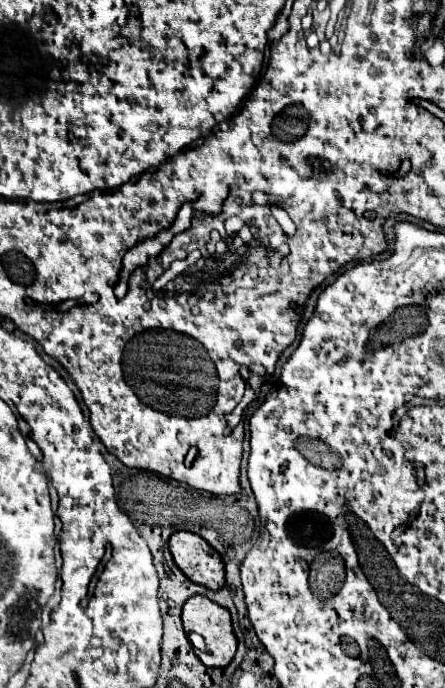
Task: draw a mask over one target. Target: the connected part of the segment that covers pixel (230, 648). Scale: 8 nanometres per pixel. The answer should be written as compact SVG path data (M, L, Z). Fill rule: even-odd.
M193 595L183 605L183 627L205 639L205 651L195 649L195 655L207 667L225 667L231 663L237 639L231 627L231 615L225 607L213 603L205 595Z

